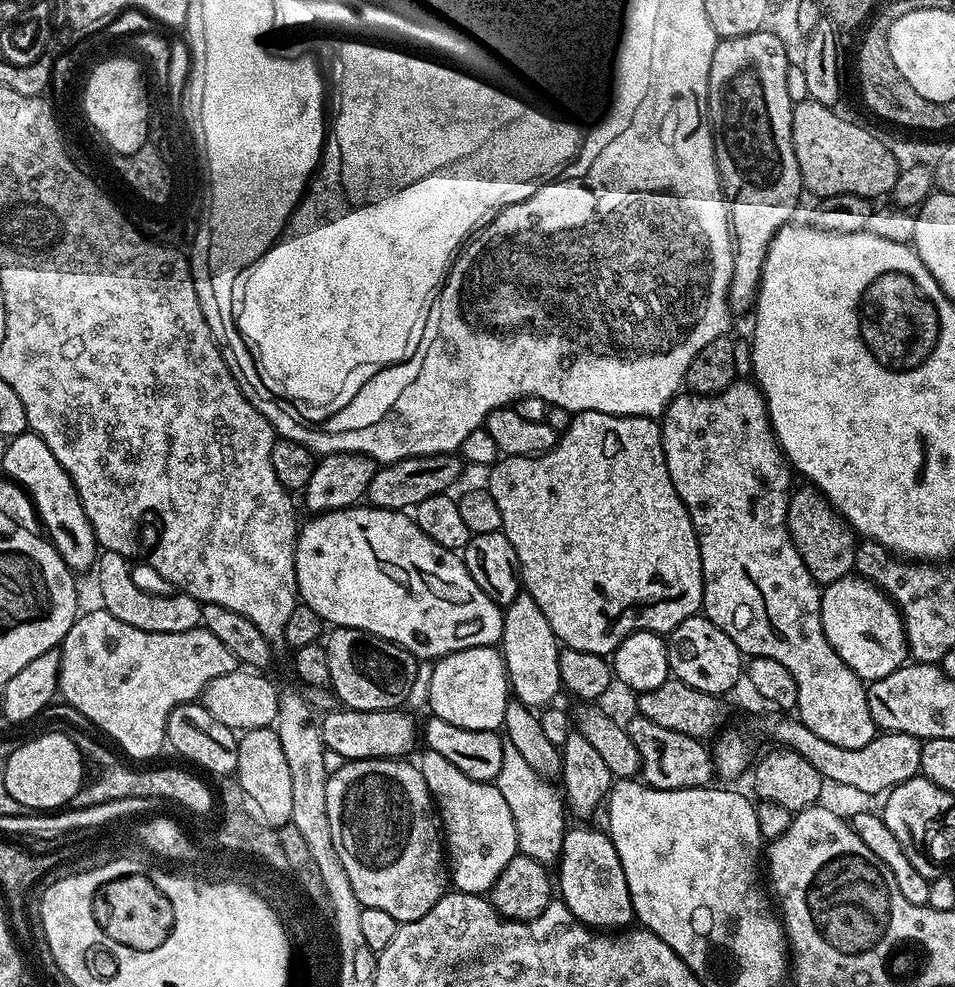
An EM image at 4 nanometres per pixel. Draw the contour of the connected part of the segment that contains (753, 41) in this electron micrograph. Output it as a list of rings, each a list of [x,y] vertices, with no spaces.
[[[761,30],[754,34],[742,34],[738,38],[729,40],[721,39],[714,50],[714,58],[710,58],[710,78],[708,79],[708,124],[712,127],[712,141],[716,147],[716,165],[720,171],[720,187],[724,190],[724,200],[728,203],[728,229],[732,232],[732,257],[734,258],[734,270],[728,287],[728,307],[733,313],[739,314],[753,307],[756,302],[756,291],[760,289],[760,271],[766,262],[766,254],[770,242],[776,236],[776,231],[793,219],[796,207],[800,204],[800,171],[798,170],[798,158],[794,154],[794,142],[792,141],[792,105],[790,94],[786,94],[786,74],[790,57],[784,49],[784,44],[769,30]]]

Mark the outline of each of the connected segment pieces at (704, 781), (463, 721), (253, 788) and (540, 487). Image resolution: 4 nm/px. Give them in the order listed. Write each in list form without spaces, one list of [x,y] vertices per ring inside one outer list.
[[[637,714],[627,725],[630,742],[634,742],[635,749],[641,759],[639,775],[644,783],[652,788],[662,790],[678,790],[679,788],[702,788],[711,785],[714,780],[714,765],[711,751],[699,739],[687,736],[682,733],[675,733],[674,730],[666,730],[665,727],[658,726],[647,720],[642,715]]]
[[[478,646],[470,650],[458,650],[452,652],[448,656],[441,656],[439,660],[431,665],[432,673],[428,676],[428,704],[432,707],[430,710],[432,716],[442,718],[442,722],[450,722],[453,726],[462,726],[462,730],[486,730],[487,732],[495,732],[504,723],[504,715],[506,714],[506,706],[510,699],[510,689],[508,687],[508,671],[504,665],[504,658],[499,647]]]
[[[272,726],[249,728],[239,737],[239,742],[235,779],[250,801],[251,807],[258,813],[259,819],[263,820],[268,827],[278,830],[292,818],[290,766],[286,766],[286,754],[282,754],[282,742],[278,742],[278,734]]]
[[[605,412],[575,413],[570,426],[559,433],[554,447],[549,452],[530,456],[504,456],[491,465],[486,481],[488,493],[498,502],[498,511],[502,513],[502,531],[510,538],[510,546],[514,546],[514,554],[518,554],[520,567],[520,583],[523,591],[538,602],[538,610],[546,614],[546,622],[550,622],[550,630],[554,630],[556,639],[565,648],[586,650],[590,654],[611,657],[616,648],[632,632],[659,632],[667,634],[686,618],[697,615],[704,602],[704,575],[702,574],[702,558],[696,537],[696,527],[692,524],[690,514],[678,498],[678,490],[674,490],[674,482],[670,482],[670,470],[666,466],[664,447],[660,445],[660,426],[651,416],[615,416]]]

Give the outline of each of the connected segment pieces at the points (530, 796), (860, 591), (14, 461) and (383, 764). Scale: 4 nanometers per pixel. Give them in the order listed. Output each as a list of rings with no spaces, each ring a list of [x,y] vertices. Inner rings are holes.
[[[507,739],[503,744],[502,767],[494,783],[514,818],[517,851],[545,866],[557,863],[568,826],[567,822],[564,822],[566,810],[563,799],[558,792],[556,794],[549,781],[542,779],[527,765],[522,754],[518,754],[514,744]]]
[[[859,574],[843,576],[838,582],[823,585],[820,593],[820,617],[822,630],[834,646],[834,650],[854,670],[854,674],[865,682],[881,680],[886,674],[894,674],[909,659],[908,643],[904,637],[904,617],[900,609],[892,603],[892,599],[877,584],[872,584]]]
[[[31,430],[23,432],[21,436],[11,437],[7,446],[6,454],[2,457],[3,475],[19,484],[31,497],[47,539],[52,541],[73,573],[81,574],[87,568],[89,571],[95,565],[98,545],[70,474],[66,474],[58,458],[50,454],[50,446],[46,446],[46,442],[42,442],[42,438]]]
[[[404,758],[350,760],[331,773],[326,782],[326,818],[330,818],[330,838],[334,842],[334,850],[338,850],[338,858],[342,858],[346,878],[350,878],[350,886],[363,907],[386,910],[397,925],[422,918],[422,914],[444,897],[450,884],[432,795],[419,767],[408,762]]]

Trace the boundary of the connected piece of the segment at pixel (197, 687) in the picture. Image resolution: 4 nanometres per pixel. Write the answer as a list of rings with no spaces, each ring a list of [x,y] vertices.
[[[96,606],[93,612],[77,615],[76,621],[70,626],[70,630],[64,635],[64,642],[59,649],[60,653],[60,687],[59,695],[62,697],[63,703],[68,704],[75,710],[81,711],[82,714],[90,718],[91,722],[96,724],[99,731],[105,736],[108,735],[122,751],[128,756],[133,756],[136,760],[148,760],[151,756],[156,756],[160,751],[166,748],[166,729],[168,727],[168,715],[179,706],[179,704],[191,704],[203,693],[204,687],[214,678],[218,678],[222,674],[230,674],[237,671],[238,662],[234,658],[234,654],[230,654],[230,650],[226,650],[222,646],[222,642],[218,642],[218,638],[214,638],[214,634],[210,634],[210,630],[206,630],[203,626],[194,630],[186,630],[185,632],[175,632],[174,634],[158,634],[157,632],[147,632],[146,630],[138,630],[138,626],[126,626],[126,622],[122,622],[118,618],[114,618],[114,614],[110,614],[103,606]]]

